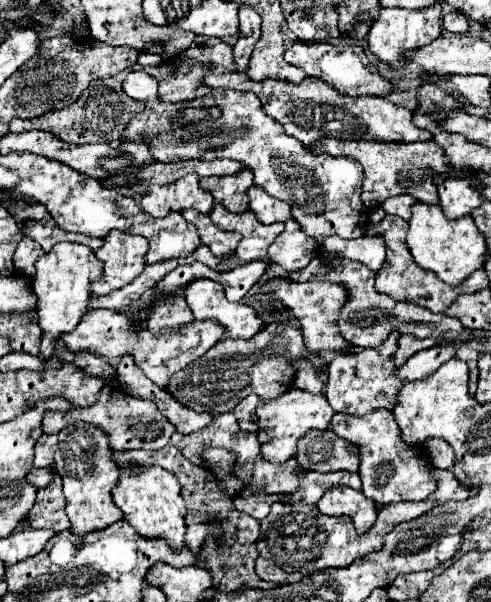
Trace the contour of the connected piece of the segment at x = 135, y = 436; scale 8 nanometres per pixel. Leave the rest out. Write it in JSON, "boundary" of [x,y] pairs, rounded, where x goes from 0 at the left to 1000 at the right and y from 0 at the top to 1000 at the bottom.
{"boundary":[[[210,643],[202,650],[198,666],[185,676],[153,676],[145,683],[96,683],[88,689],[88,719],[120,719],[120,713],[136,709],[141,703],[153,703],[157,696],[177,699],[177,703],[193,703],[206,706],[206,713],[214,713],[214,719],[222,719],[226,726],[226,743],[234,749],[259,749],[259,746],[332,746],[348,723],[356,719],[356,706],[344,703],[320,679],[320,673],[312,666],[299,663],[279,663],[267,659],[259,653],[251,653],[246,646],[230,646],[230,643]]]}

